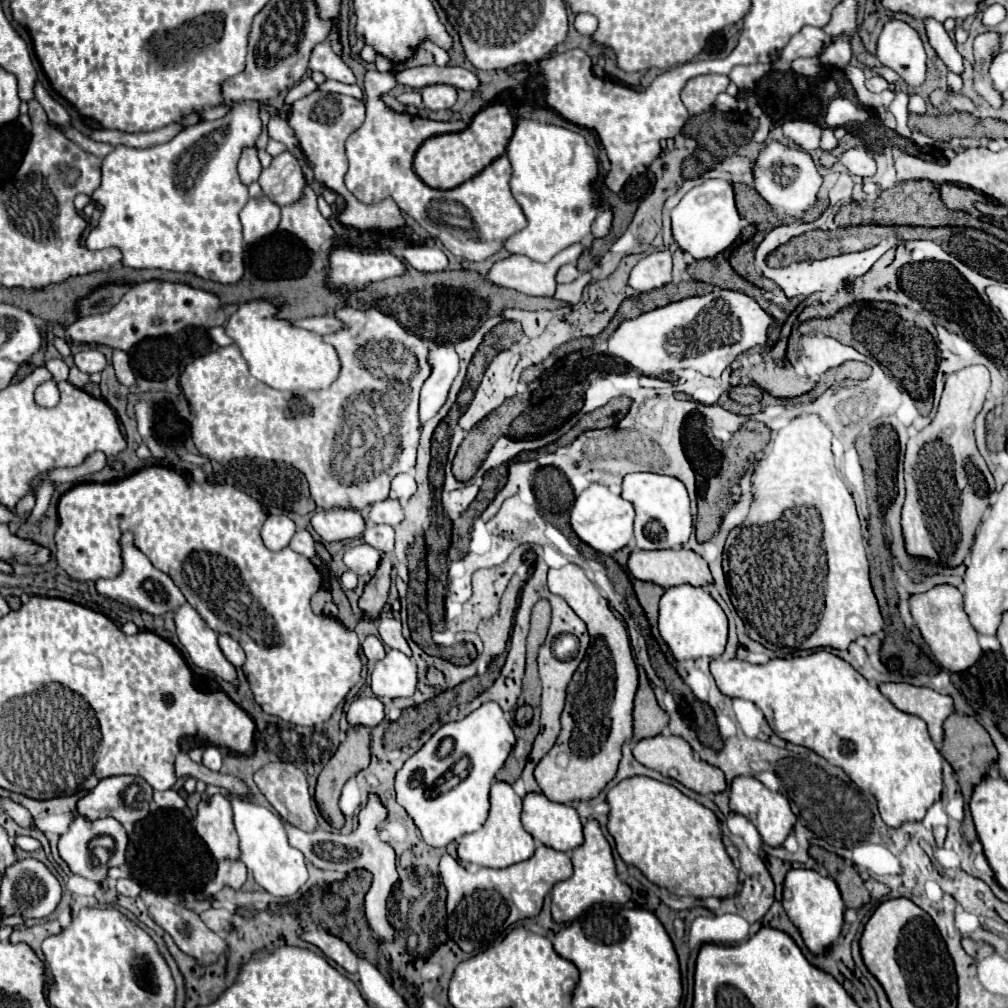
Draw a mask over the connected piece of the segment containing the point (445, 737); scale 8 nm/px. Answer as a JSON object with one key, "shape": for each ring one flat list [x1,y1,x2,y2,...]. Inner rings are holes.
{"shape":[[488,700,466,718,444,724,396,774,396,796,398,804,410,814,422,838,430,846,446,846,448,842,458,840,460,836,474,832,488,818,490,808,490,784,496,772,506,762,508,754,514,748,514,732,502,708],[468,756,470,770,458,786,440,792,438,780,462,758]]}

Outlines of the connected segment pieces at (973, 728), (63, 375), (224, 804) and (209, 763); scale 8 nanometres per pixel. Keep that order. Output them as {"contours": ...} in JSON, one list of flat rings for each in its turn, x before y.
{"contours":[[[950,714,944,720,944,742,940,748,942,756,950,762,954,772,958,774,958,782,962,788,962,796,968,800,972,794,972,788,982,780,984,774,988,774,988,766,996,760,996,748,988,736,988,732,976,722,976,718,966,716,966,714]],[[50,358,50,360,46,360,44,366,50,370,50,374,56,382,68,378,68,364,62,358]],[[222,794,200,800,196,832,216,860,240,860,238,836,232,824,232,806]],[[208,746,208,748,204,750,204,754,202,754,202,764,204,764,206,768,218,772,220,766,222,766,222,754,220,754,220,750,218,750,216,746]]]}

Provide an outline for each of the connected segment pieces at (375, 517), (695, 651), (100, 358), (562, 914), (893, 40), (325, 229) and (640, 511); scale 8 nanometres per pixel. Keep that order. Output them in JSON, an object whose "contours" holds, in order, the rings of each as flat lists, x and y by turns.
{"contours":[[[384,500,384,502,372,504,368,518,370,518,374,524,396,526,398,522,402,522,404,514,402,514,402,508,400,508,400,502,398,502,398,500]],[[680,584,668,588,660,598,658,630,676,660,700,658,700,656,718,658,726,646,728,618,724,610,718,606,718,602,702,586]],[[82,348,78,350,74,356,74,364,78,370,92,374,92,372,102,372,106,366,106,358,102,352,98,352,96,348]],[[588,818,584,822,584,844,572,850,572,864,574,874,568,880,554,884,552,888,552,916,558,922,572,922,576,920,588,906,604,902,604,904,626,904,630,900,630,886,620,882,616,876,616,866,612,858,612,850,608,840,604,838,598,820]],[[888,20,878,36,878,60,900,74,912,88,924,82,926,52,914,28,902,20]],[[310,186,304,188,304,196,296,204,282,208,282,220,278,228,298,238,312,252,316,252,322,242,334,236,332,226,316,206,316,194]],[[634,472,626,474,622,480,622,498,632,502,636,508,634,534,636,544,642,550,660,550,660,548,680,548,688,542,692,532,692,514,690,498,684,484,674,476,662,476,654,472]]]}

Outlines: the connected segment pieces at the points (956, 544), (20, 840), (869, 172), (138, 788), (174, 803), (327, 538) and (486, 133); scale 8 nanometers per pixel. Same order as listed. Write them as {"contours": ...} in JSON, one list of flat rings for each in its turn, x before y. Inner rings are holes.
{"contours":[[[966,366,950,374,934,420,908,440,904,456,906,502,902,508,902,530,906,550,912,556,926,556,944,566,958,566,968,554,974,530,988,506,988,492,992,490,990,474,986,472,988,466,976,448,972,432,972,422,982,410,988,388,990,374,984,366],[958,476,964,476,964,486,958,482]],[[16,836,16,838,14,838,14,846,22,848,22,850,26,850,26,852,34,852,34,850,40,848,40,842,34,840,32,836]],[[848,148,842,156,840,162,850,170,854,176,874,176,876,172,876,162,874,158,864,150,864,148]],[[108,776,98,782,94,790,90,790,86,796,82,796,76,802,76,814,84,816,86,820,100,820,106,816,112,816,118,820,124,828,136,824,150,812,150,802,152,802,152,786,140,778,140,776]],[[176,790,154,792,154,802,158,804,158,808,174,808,174,810,182,810,182,808,186,806,186,802,178,796]],[[318,510,312,516,312,528,318,532,322,542,340,542,360,538,364,532,364,520,356,510]],[[502,100,492,102,474,116,474,120,466,130,428,138,416,152,414,170,430,188,440,190,456,188,458,184,482,172,488,164,492,164,492,160,504,156,512,132,514,132,514,116,510,102]]]}

